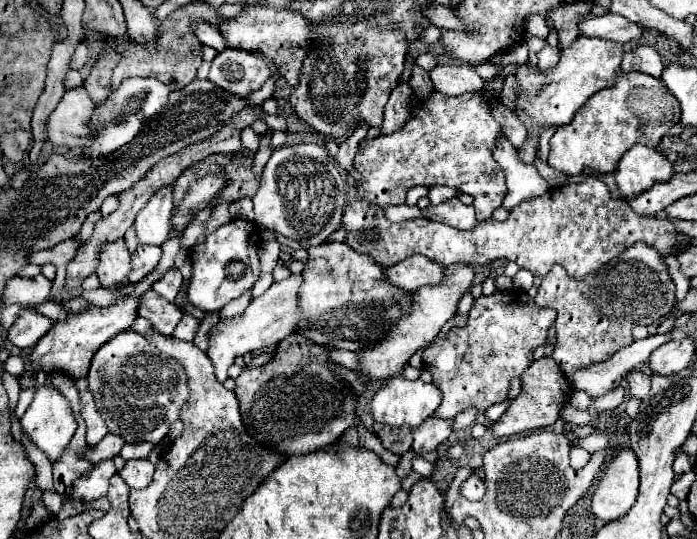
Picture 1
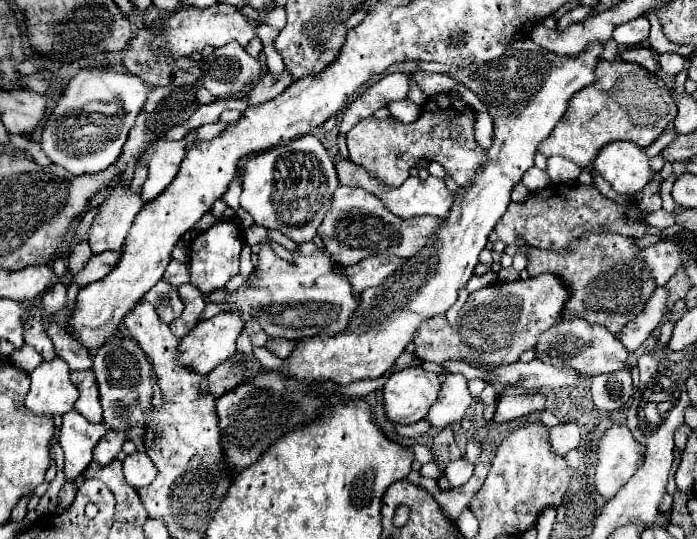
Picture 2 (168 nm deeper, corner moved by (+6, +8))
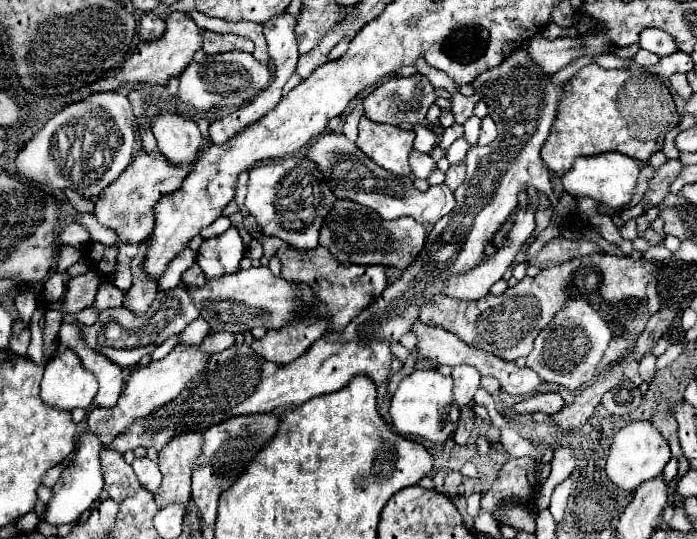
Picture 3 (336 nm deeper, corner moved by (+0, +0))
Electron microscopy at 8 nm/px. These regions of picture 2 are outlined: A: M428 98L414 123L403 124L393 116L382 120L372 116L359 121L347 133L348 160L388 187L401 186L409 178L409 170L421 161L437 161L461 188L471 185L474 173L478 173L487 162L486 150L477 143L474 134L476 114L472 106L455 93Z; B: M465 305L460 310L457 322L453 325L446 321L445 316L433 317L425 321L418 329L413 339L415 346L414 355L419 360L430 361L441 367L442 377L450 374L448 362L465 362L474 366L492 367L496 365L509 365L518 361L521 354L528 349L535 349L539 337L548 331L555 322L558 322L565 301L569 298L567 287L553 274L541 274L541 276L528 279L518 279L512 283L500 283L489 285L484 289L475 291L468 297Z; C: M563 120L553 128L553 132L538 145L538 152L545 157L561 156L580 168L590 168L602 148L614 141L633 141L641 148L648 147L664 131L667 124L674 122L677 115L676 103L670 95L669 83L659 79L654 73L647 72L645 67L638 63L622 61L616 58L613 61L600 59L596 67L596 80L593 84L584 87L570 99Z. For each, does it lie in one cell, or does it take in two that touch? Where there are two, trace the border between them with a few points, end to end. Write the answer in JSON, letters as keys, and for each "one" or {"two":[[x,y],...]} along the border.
{"A":"one","B":"one","C":"one"}

